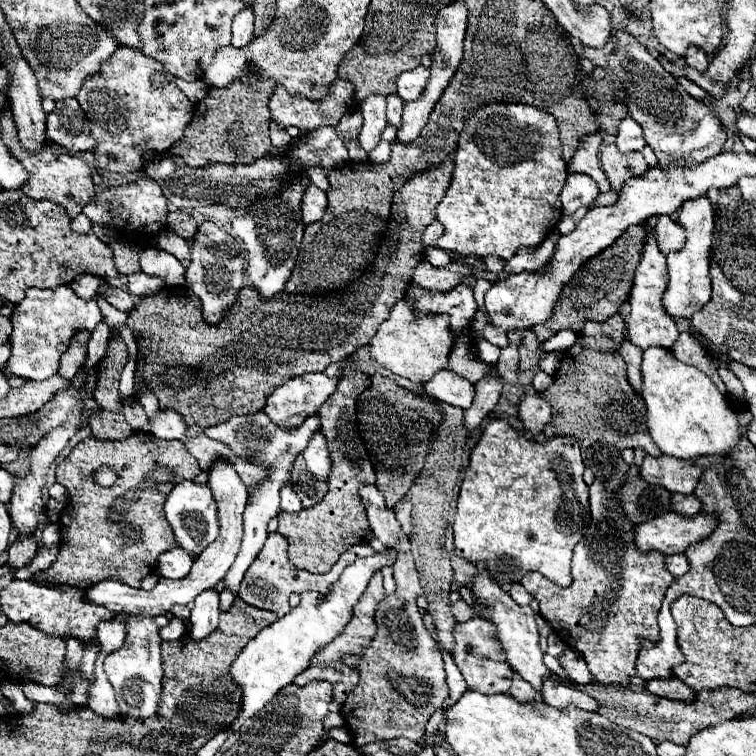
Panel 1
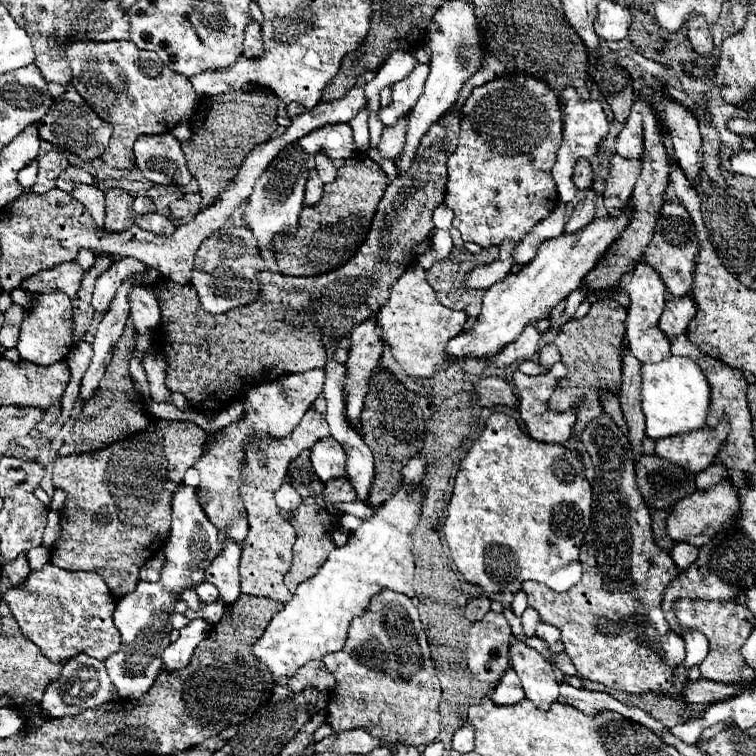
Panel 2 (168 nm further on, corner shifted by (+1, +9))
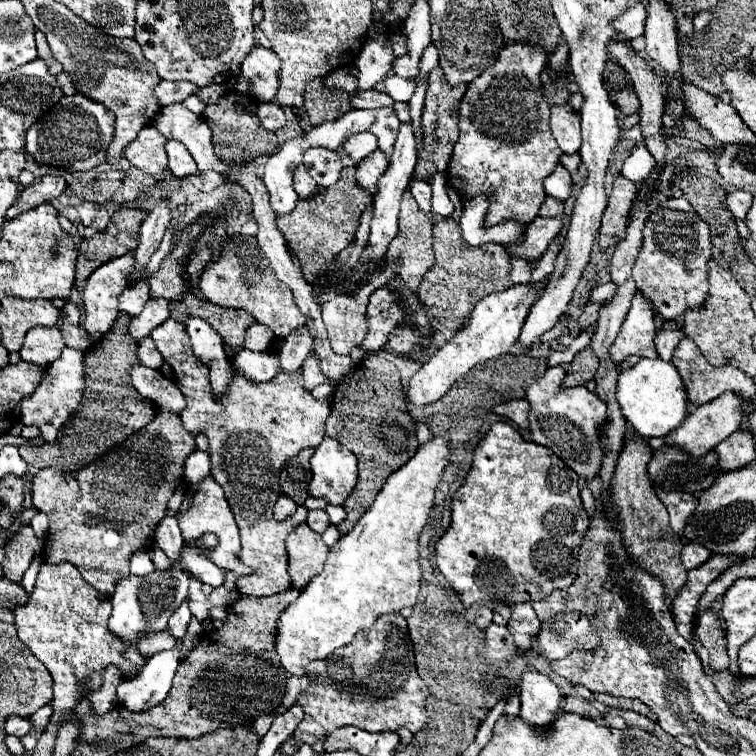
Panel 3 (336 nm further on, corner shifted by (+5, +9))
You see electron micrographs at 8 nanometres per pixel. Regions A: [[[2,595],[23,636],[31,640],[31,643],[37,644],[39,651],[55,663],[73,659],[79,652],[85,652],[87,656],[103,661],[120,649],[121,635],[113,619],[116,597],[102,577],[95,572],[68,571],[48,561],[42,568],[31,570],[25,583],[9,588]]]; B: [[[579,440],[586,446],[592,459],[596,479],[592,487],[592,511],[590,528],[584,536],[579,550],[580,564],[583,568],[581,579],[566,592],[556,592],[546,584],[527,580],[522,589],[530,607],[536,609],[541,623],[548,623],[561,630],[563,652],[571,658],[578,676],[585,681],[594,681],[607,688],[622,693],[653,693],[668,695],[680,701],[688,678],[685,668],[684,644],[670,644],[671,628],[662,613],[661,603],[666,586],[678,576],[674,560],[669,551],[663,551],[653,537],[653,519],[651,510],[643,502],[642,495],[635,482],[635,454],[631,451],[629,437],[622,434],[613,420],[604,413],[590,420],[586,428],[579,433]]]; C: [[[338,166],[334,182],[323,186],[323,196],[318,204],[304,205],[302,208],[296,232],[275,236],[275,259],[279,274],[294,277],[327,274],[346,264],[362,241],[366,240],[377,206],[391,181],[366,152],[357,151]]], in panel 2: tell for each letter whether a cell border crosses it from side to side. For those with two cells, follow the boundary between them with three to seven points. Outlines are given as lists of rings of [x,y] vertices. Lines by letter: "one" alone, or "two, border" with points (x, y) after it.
A: one
B: one
C: one

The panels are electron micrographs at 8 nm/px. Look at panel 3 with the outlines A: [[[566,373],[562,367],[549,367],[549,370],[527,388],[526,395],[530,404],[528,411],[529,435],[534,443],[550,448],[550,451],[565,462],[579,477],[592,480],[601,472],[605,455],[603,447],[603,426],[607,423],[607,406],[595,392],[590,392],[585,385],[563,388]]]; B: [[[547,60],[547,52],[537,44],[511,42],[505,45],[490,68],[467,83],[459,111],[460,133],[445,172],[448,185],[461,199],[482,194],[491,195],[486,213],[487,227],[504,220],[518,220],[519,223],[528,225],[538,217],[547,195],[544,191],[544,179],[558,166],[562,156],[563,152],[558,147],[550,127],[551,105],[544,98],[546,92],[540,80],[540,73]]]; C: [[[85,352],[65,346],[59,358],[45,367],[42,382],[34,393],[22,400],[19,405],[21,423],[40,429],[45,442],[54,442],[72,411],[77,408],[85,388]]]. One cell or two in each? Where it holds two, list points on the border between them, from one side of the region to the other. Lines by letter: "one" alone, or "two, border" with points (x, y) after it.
A: one
B: one
C: one

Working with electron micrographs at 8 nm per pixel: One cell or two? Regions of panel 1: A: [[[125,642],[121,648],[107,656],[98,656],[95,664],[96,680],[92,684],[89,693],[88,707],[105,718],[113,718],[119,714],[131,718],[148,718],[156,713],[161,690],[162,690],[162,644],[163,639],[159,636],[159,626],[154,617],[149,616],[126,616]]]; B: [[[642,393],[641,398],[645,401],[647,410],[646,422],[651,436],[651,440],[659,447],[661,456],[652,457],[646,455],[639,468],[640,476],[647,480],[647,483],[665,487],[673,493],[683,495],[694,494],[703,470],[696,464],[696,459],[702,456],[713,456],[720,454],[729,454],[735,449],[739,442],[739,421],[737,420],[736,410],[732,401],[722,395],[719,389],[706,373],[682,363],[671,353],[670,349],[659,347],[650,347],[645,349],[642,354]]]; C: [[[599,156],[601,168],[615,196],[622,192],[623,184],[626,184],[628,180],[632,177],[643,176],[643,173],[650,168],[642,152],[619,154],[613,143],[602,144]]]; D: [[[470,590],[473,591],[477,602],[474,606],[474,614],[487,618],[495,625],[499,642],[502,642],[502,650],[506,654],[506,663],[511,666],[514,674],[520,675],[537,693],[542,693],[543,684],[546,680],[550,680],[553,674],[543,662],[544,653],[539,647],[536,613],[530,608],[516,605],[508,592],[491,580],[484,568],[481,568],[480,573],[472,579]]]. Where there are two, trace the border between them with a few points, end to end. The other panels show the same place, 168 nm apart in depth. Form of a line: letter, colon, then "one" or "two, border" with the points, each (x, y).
A: two, border (104, 656), (102, 668), (114, 692), (120, 713)
B: two, border (662, 454), (692, 459), (694, 461)
C: one
D: one

